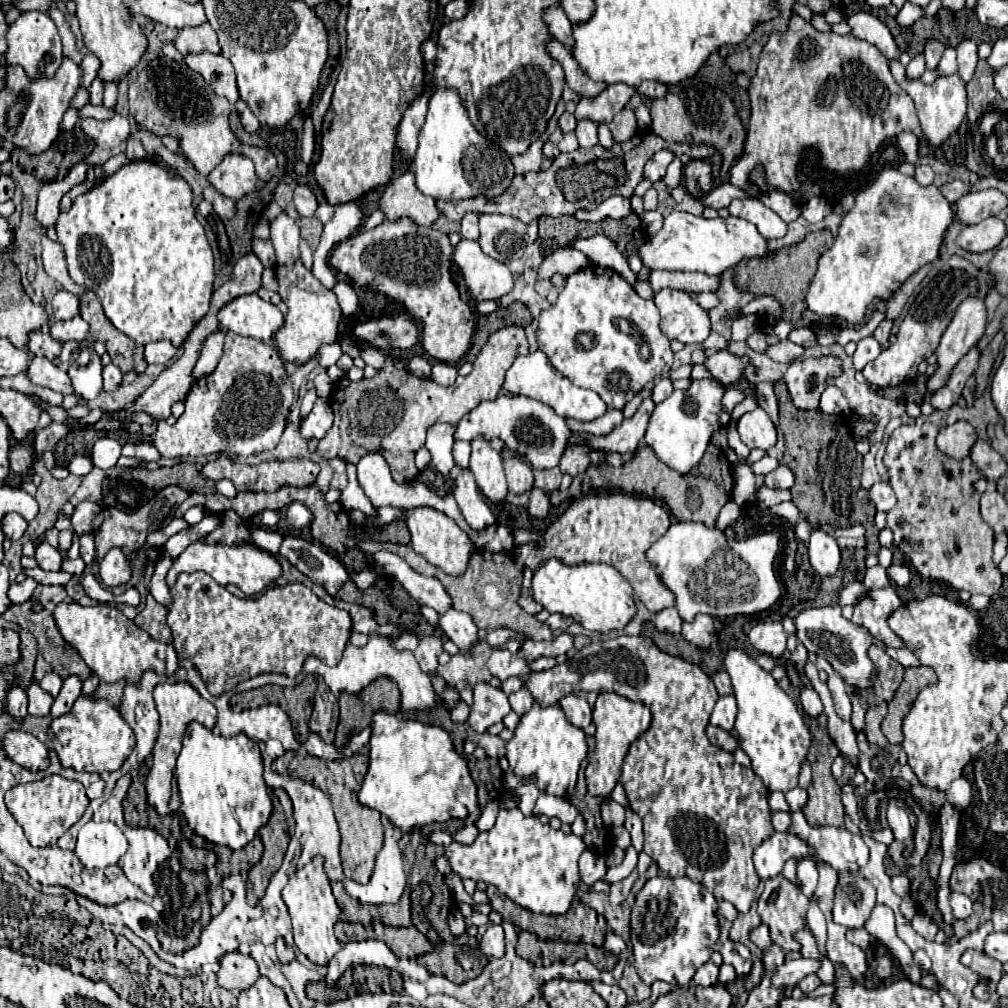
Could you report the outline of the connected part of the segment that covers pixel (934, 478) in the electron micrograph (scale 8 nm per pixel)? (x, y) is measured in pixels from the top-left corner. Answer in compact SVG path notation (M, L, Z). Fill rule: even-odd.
M918 423L918 425L902 425L890 435L882 461L888 471L890 485L896 493L898 503L894 509L886 513L886 527L892 529L894 533L894 545L910 559L912 567L924 579L944 581L958 591L968 591L970 595L980 593L992 597L1002 587L1002 573L998 565L992 561L994 531L980 517L980 505L978 505L980 495L974 489L974 481L978 481L982 475L968 457L956 461L940 453L934 443L938 431L940 429L932 423Z

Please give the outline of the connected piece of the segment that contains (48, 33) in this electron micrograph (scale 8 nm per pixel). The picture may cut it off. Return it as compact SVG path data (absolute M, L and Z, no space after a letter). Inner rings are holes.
M24 11L14 25L10 25L8 35L8 51L6 51L6 63L8 65L20 65L28 79L36 77L54 77L56 69L62 65L62 43L58 29L54 21L48 17L48 13L42 11Z

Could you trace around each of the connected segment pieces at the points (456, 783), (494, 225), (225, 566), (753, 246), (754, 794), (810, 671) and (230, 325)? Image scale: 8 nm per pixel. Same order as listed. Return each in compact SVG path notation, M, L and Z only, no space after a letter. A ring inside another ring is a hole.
M376 713L370 737L370 767L364 777L362 789L358 793L358 801L370 809L386 815L392 825L400 831L412 831L414 827L424 827L434 821L448 821L452 817L466 819L478 807L476 801L476 785L470 777L468 765L464 757L454 751L450 735L436 725L424 725L420 721L400 721L390 713Z
M482 215L480 245L496 261L520 259L526 249L526 223L506 215Z
M196 541L190 547L186 547L186 551L182 555L176 557L176 561L174 561L174 565L172 565L172 569L168 571L168 577L166 577L168 587L172 587L176 583L176 577L182 571L186 571L186 573L204 571L220 585L234 583L246 595L256 595L280 577L280 563L270 553L266 553L260 547L250 545L250 543L228 547L228 545L206 545L204 541Z
M674 211L664 219L662 231L650 237L640 247L640 257L650 269L668 271L700 271L706 275L720 275L722 271L738 265L742 259L766 259L770 255L768 241L758 229L738 217L704 219L684 211Z
M622 635L610 641L590 643L566 663L548 671L530 673L530 679L524 683L534 701L544 707L556 705L572 691L606 691L624 695L630 701L640 701L652 711L652 725L646 735L630 745L620 775L632 811L644 821L644 853L648 853L668 877L690 877L702 883L714 897L732 903L740 913L748 913L760 883L754 871L752 851L774 833L770 823L772 813L768 809L768 789L758 775L748 767L740 767L732 753L712 745L706 737L708 719L716 705L716 697L720 697L712 685L712 677L698 665L662 653L650 637Z
M808 659L806 665L804 665L804 673L806 677L812 681L814 689L818 691L822 703L824 703L824 713L828 717L828 735L832 737L832 741L836 743L836 747L848 757L848 763L852 767L856 767L858 763L858 745L856 745L856 731L850 723L844 723L836 711L834 711L834 701L832 701L832 695L828 691L828 685L820 681L818 677L818 669L814 667L814 663Z
M254 293L254 295L236 297L234 301L230 301L218 313L218 321L224 329L234 331L242 337L268 341L284 325L284 315L276 305L262 301Z

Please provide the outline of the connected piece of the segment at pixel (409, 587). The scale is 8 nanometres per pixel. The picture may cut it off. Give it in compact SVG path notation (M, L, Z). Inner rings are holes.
M380 551L380 553L374 553L374 559L384 569L386 575L396 577L404 585L404 589L418 601L418 605L432 607L438 615L446 613L452 607L452 599L448 597L446 589L438 579L416 573L404 559L392 553Z

